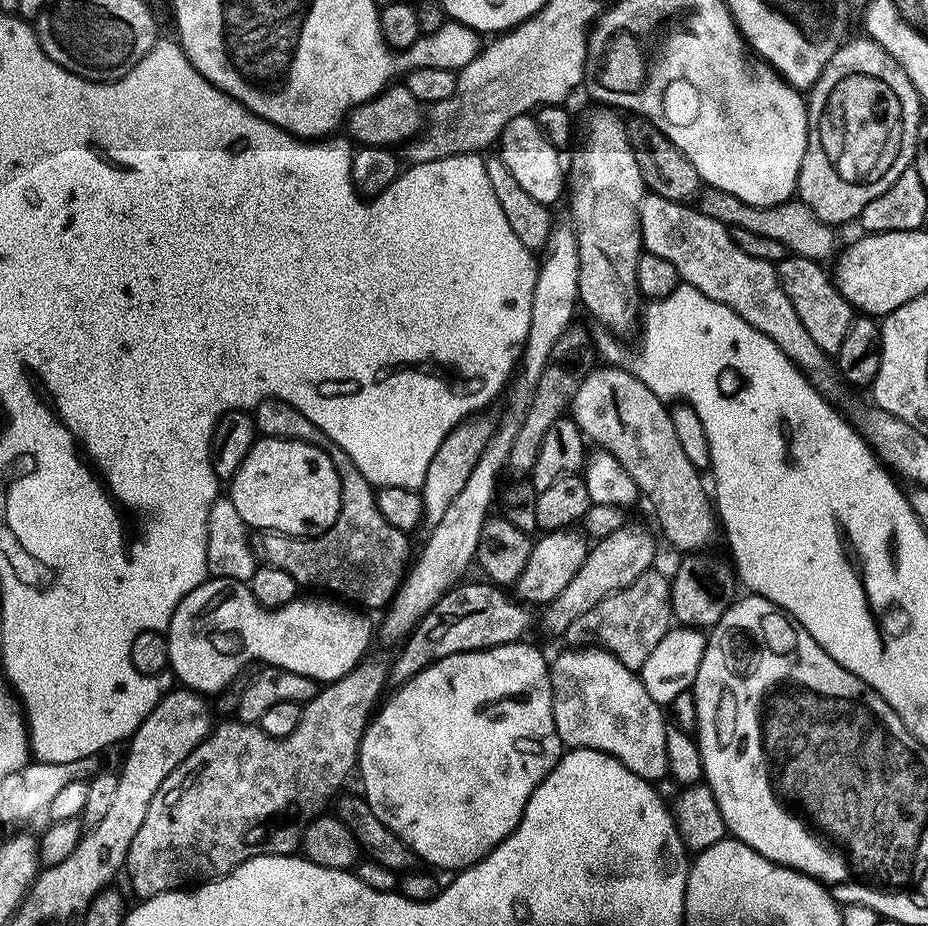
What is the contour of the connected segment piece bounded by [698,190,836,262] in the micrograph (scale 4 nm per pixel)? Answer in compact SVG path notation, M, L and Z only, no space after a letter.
M708 190L699 197L699 200L700 211L710 218L718 218L718 222L727 224L729 229L741 228L750 230L754 234L763 234L766 238L774 238L776 242L782 242L789 253L797 256L824 262L836 248L836 236L832 233L835 232L833 225L822 222L818 214L814 214L814 210L810 210L810 206L806 206L798 198L791 198L783 204L764 207L742 202L742 198L734 198L734 194Z

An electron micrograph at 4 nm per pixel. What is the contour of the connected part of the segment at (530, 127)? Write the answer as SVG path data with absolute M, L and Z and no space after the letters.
M525 114L518 118L510 118L510 122L506 122L498 141L498 155L502 162L506 162L510 174L514 174L514 179L526 189L526 194L534 198L534 202L556 206L564 192L564 186L566 192L564 164L560 161L561 149L552 144L540 128L535 115Z

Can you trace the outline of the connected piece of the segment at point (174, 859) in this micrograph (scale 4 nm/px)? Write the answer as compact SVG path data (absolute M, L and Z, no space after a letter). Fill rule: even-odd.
M371 658L361 660L356 668L346 673L342 679L325 683L317 691L316 697L309 704L303 705L298 730L294 730L294 734L290 734L286 738L274 738L270 734L266 734L256 724L245 724L243 722L235 722L236 724L217 723L209 732L207 738L168 775L166 782L162 782L162 786L158 786L158 794L154 794L154 802L150 802L150 810L146 810L146 818L143 820L138 834L134 834L134 842L130 842L126 861L126 876L128 872L128 880L132 883L133 890L137 892L137 897L140 900L149 900L158 894L187 889L197 882L219 880L221 876L229 876L239 864L245 864L255 856L293 855L301 847L305 828L327 809L324 807L331 802L332 795L334 795L334 800L337 793L341 791L339 788L347 782L348 775L351 772L353 775L358 764L360 743L364 737L364 732L368 729L370 717L377 711L378 705L385 695L384 683L387 685L389 680L390 664L387 659L385 661L371 660Z

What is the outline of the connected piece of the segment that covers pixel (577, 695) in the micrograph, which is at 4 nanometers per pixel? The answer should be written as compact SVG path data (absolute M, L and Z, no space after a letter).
M576 646L572 652L564 652L550 664L552 677L552 709L554 726L560 735L561 745L569 749L589 748L602 754L610 754L626 766L638 778L657 782L669 775L666 758L666 730L669 725L664 721L665 709L647 693L646 686L639 675L626 667L615 654L599 646Z

